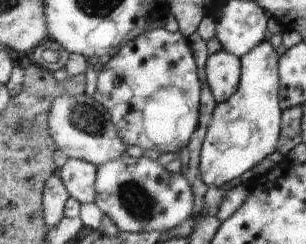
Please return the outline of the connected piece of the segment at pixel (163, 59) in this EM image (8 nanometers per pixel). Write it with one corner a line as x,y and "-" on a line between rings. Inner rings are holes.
160,26
121,47
118,54
100,70
93,98
105,106
127,145
139,146
144,151
157,148
161,153
178,153
188,144
198,126
200,90
202,84
198,78
198,68
184,34
179,31
172,34

